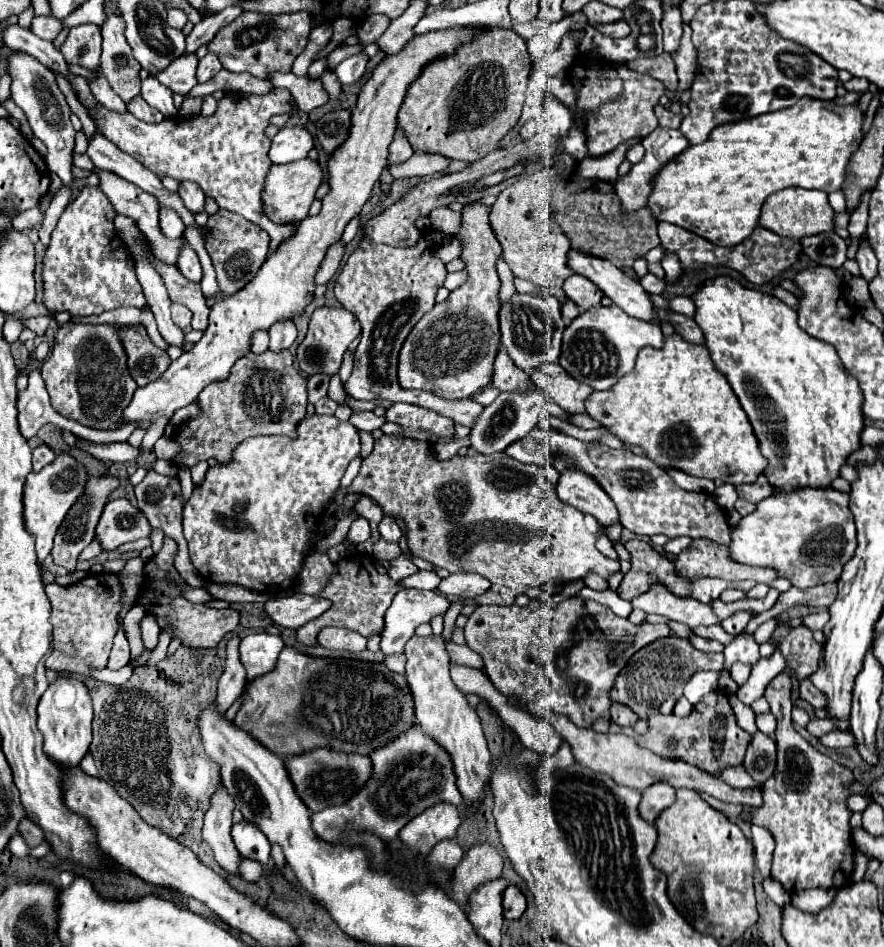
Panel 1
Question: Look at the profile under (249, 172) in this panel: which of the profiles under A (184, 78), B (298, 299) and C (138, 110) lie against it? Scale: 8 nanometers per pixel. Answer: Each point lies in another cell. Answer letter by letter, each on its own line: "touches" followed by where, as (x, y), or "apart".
A: apart
B: touches (285, 240)
C: touches (144, 120)

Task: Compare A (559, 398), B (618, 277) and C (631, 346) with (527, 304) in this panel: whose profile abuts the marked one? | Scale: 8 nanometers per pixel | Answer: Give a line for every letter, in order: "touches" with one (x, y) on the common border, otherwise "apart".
A: touches (542, 364)
B: apart
C: touches (561, 341)

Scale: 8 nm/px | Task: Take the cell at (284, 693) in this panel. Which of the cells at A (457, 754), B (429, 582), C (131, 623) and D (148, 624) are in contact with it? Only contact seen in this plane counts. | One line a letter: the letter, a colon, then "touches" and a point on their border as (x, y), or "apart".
A: touches (412, 697)
B: apart
C: apart
D: apart

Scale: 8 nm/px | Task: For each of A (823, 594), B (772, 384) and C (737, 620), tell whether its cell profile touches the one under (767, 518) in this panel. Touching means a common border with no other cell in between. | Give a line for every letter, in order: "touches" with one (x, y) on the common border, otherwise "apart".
A: touches (813, 586)
B: touches (802, 487)
C: apart

